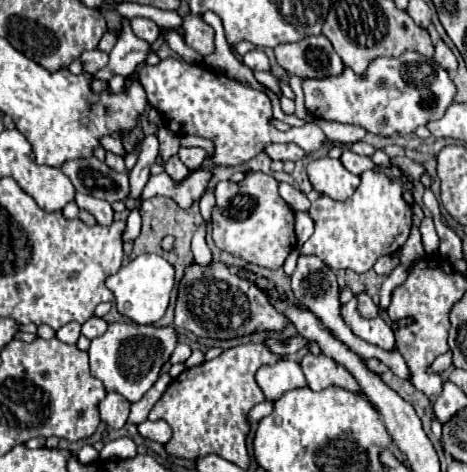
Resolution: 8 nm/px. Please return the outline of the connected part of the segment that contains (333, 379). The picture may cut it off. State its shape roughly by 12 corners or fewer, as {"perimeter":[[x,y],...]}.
{"perimeter":[[306,353],[300,367],[308,387],[360,391],[346,367],[324,353]]}

